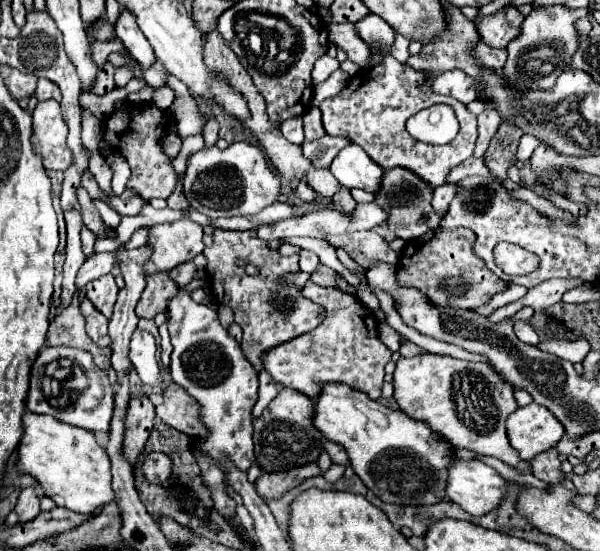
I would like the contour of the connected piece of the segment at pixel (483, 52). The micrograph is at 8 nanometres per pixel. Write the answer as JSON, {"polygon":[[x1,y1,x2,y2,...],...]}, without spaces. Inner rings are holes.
{"polygon":[[478,41,474,47,474,57,478,63,490,65,494,69,502,69,508,55,506,55,506,49,492,49,490,45,484,45,484,41]]}

